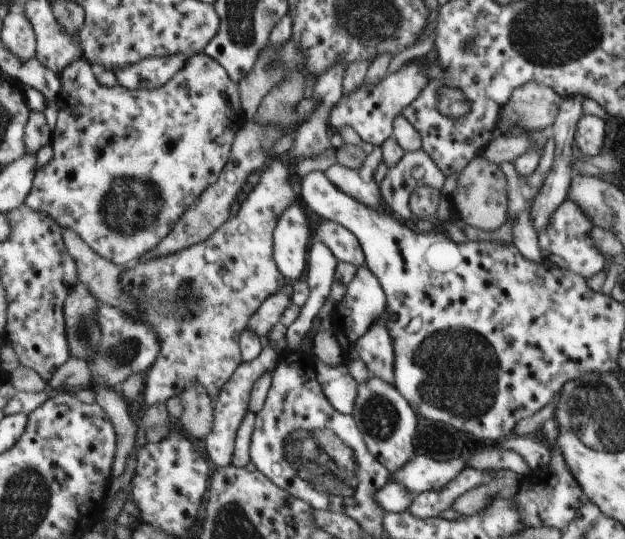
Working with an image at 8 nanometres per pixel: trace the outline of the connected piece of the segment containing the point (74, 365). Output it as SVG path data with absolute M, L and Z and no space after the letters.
M72 356L65 366L54 374L52 380L47 382L55 390L64 388L86 388L92 384L92 368L86 360Z

